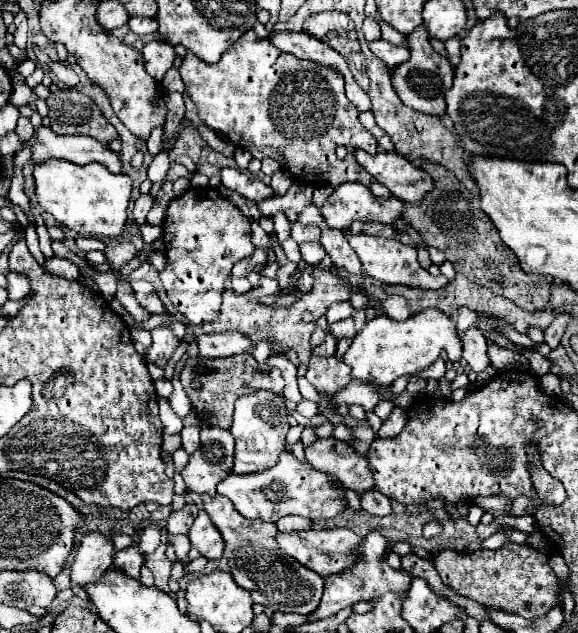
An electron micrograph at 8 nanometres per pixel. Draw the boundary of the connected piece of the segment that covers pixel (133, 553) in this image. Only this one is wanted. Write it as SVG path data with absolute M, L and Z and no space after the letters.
M133 545L133 547L127 547L123 551L117 551L115 557L113 557L113 569L129 575L129 577L135 577L139 579L139 569L141 565L145 563L145 557L141 555L141 551Z

